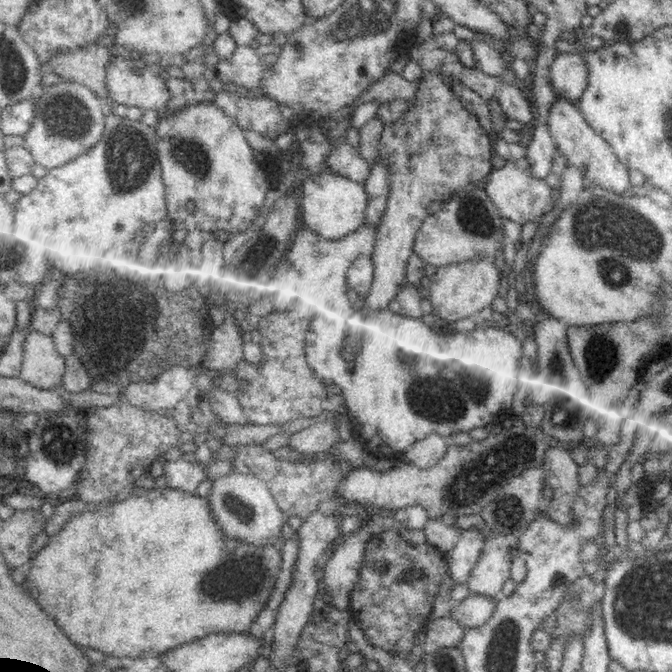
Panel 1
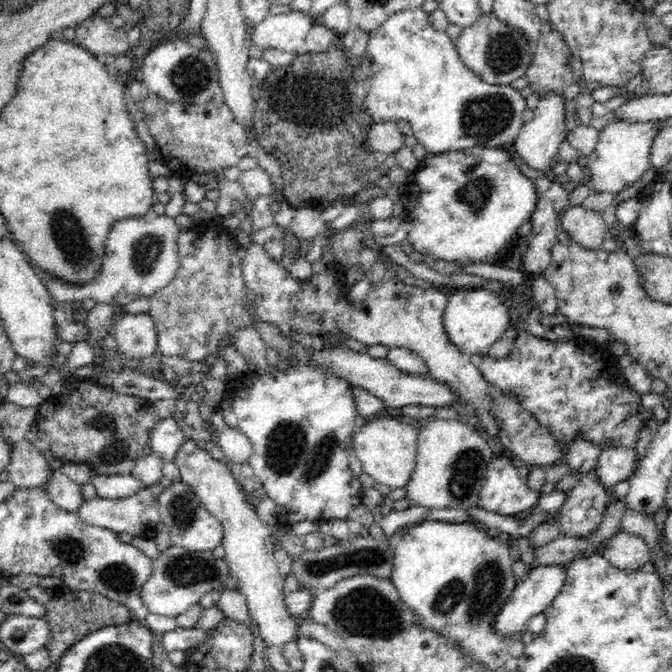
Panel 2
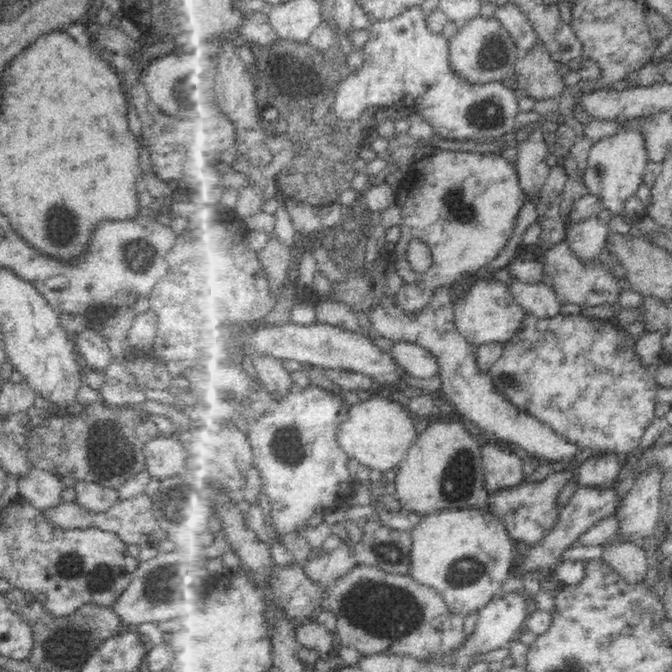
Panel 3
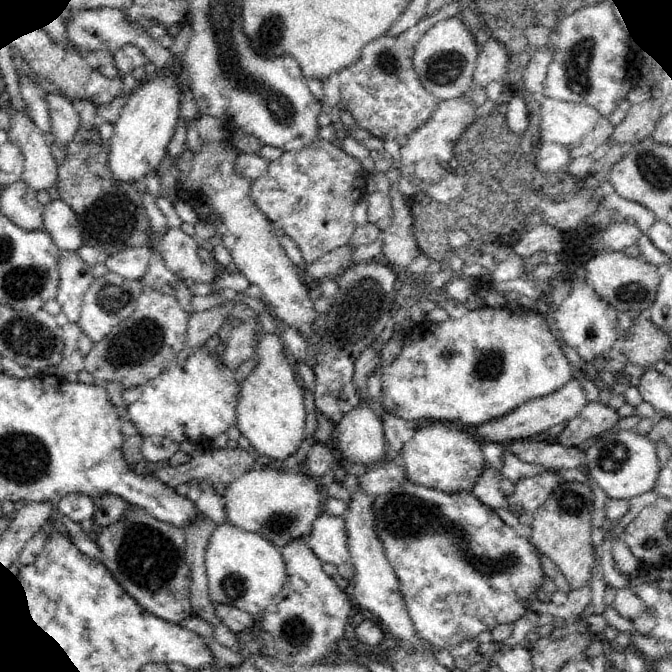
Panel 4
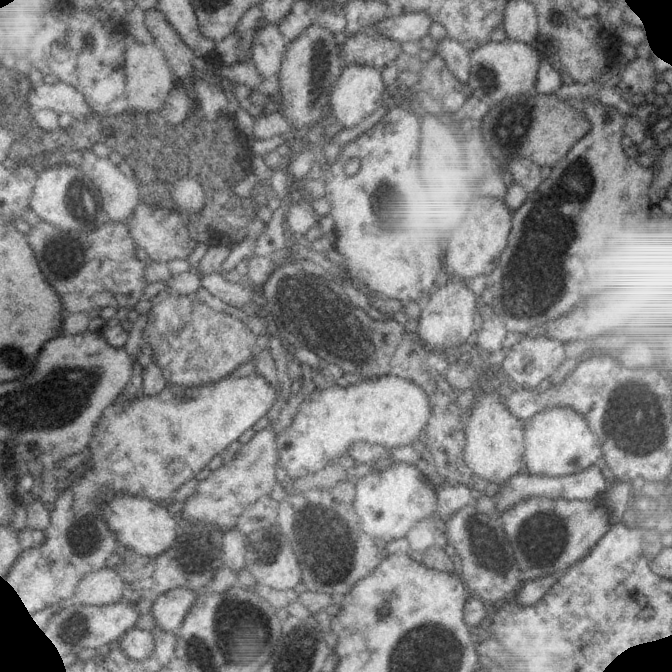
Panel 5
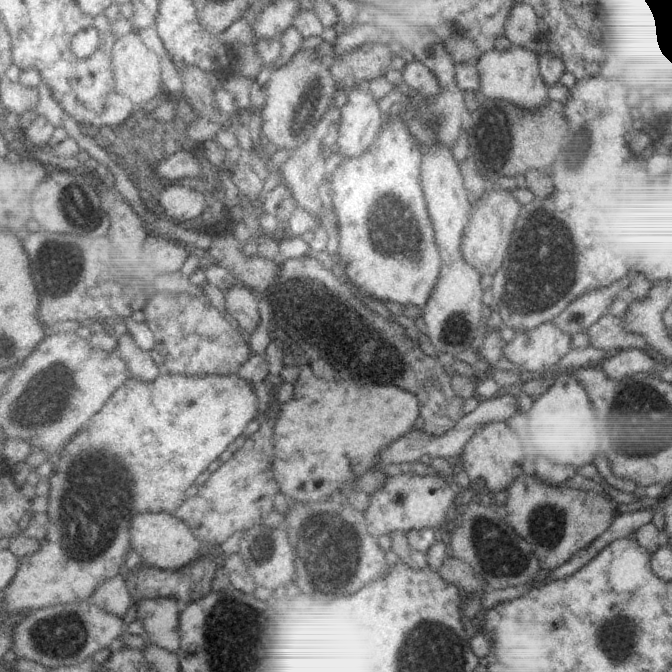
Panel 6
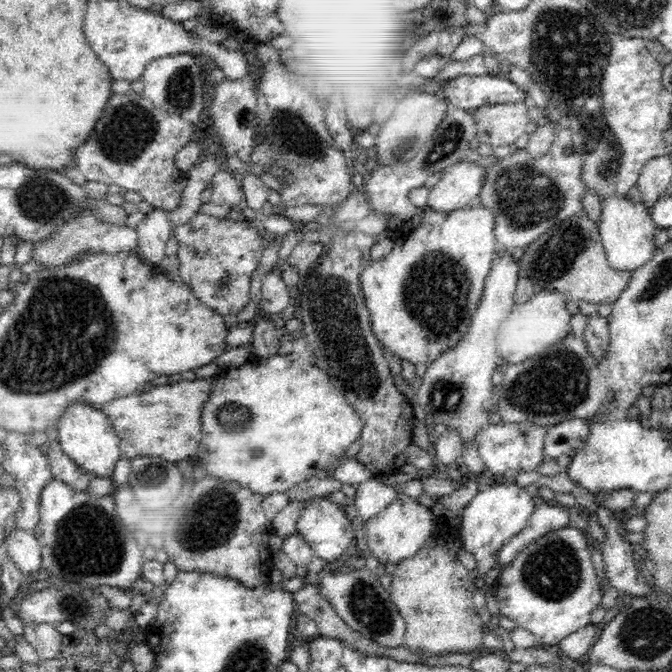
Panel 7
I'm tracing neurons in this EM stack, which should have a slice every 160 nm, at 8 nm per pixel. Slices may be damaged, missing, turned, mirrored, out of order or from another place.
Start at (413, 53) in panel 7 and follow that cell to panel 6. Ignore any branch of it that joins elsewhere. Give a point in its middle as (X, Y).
(276, 18)

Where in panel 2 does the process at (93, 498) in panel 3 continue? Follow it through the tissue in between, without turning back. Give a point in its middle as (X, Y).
(114, 487)

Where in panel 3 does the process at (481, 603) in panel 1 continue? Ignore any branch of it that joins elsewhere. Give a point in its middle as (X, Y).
(43, 489)

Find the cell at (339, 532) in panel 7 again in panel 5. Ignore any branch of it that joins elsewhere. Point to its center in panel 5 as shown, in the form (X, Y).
(392, 499)

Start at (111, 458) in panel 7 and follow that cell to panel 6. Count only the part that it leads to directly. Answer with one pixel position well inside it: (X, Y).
(165, 541)

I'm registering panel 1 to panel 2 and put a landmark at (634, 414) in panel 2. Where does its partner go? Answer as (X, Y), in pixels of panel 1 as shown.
(450, 51)

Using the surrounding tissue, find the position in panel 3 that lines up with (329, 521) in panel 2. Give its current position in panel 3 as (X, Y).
(329, 512)

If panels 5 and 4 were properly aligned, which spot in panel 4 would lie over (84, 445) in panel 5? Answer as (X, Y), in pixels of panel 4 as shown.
(200, 97)

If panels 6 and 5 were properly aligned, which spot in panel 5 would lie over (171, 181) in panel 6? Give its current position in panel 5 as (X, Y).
(173, 180)

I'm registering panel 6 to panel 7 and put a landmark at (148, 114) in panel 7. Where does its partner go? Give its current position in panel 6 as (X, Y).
(59, 246)

